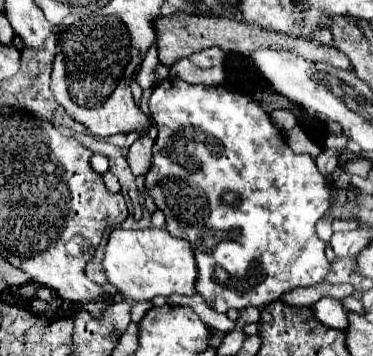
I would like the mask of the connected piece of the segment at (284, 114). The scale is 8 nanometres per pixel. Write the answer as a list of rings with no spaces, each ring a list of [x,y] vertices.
[[[276,110],[276,112],[272,114],[272,120],[274,120],[276,126],[282,128],[282,130],[290,130],[290,128],[294,128],[294,124],[296,124],[296,118],[294,118],[292,112],[288,112],[288,110]]]

